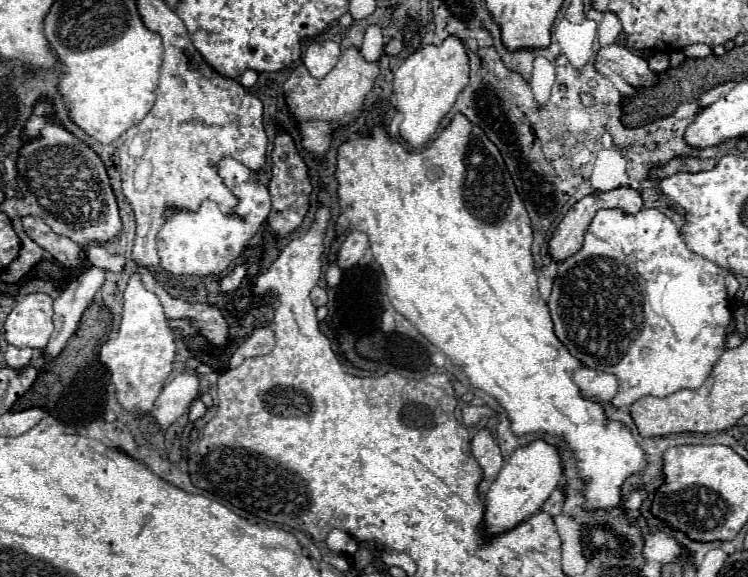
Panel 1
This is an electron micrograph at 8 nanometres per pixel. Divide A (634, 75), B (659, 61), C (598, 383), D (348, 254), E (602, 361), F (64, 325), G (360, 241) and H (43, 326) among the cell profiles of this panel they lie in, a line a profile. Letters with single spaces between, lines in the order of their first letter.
A
B
C
D G
E
F
H

